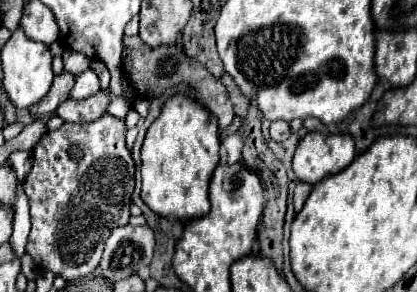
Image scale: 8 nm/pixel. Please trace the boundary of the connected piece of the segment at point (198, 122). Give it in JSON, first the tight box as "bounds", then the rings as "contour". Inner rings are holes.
{"bounds":[141,95,221,219],"contour":[[[173,95],[167,99],[159,119],[149,127],[141,147],[141,199],[147,203],[147,207],[161,217],[175,219],[199,219],[207,215],[207,211],[211,211],[209,181],[221,159],[219,145],[219,127],[207,109],[201,109],[193,99],[185,95]]]}

